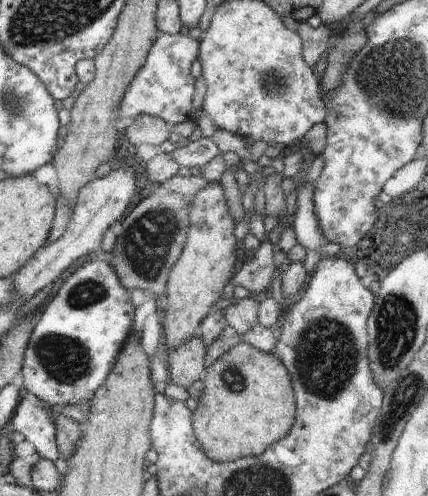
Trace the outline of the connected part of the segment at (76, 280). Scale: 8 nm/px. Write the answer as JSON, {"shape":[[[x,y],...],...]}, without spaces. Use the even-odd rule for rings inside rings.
{"shape":[[[84,260],[50,300],[32,329],[21,368],[23,386],[27,392],[57,409],[64,405],[89,403],[110,374],[127,338],[134,333],[134,310],[130,292],[120,284],[113,266],[104,260]]]}

